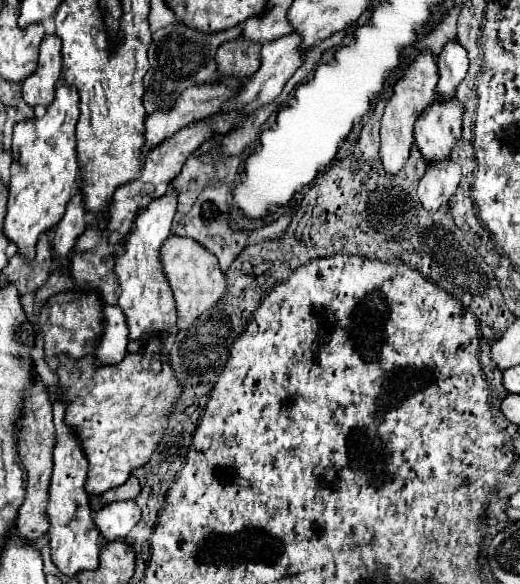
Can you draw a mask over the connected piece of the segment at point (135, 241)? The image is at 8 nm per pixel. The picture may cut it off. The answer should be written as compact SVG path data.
M172 190L160 198L154 198L146 208L138 210L134 218L134 228L124 238L124 254L116 258L114 270L120 282L118 306L126 314L130 326L130 340L142 338L144 334L152 334L152 332L168 334L168 330L178 330L176 328L178 312L174 306L174 296L170 292L170 284L166 282L166 276L162 274L162 260L158 258L158 250L162 248L162 242L166 242L166 238L170 236L176 206L178 206L178 192Z

